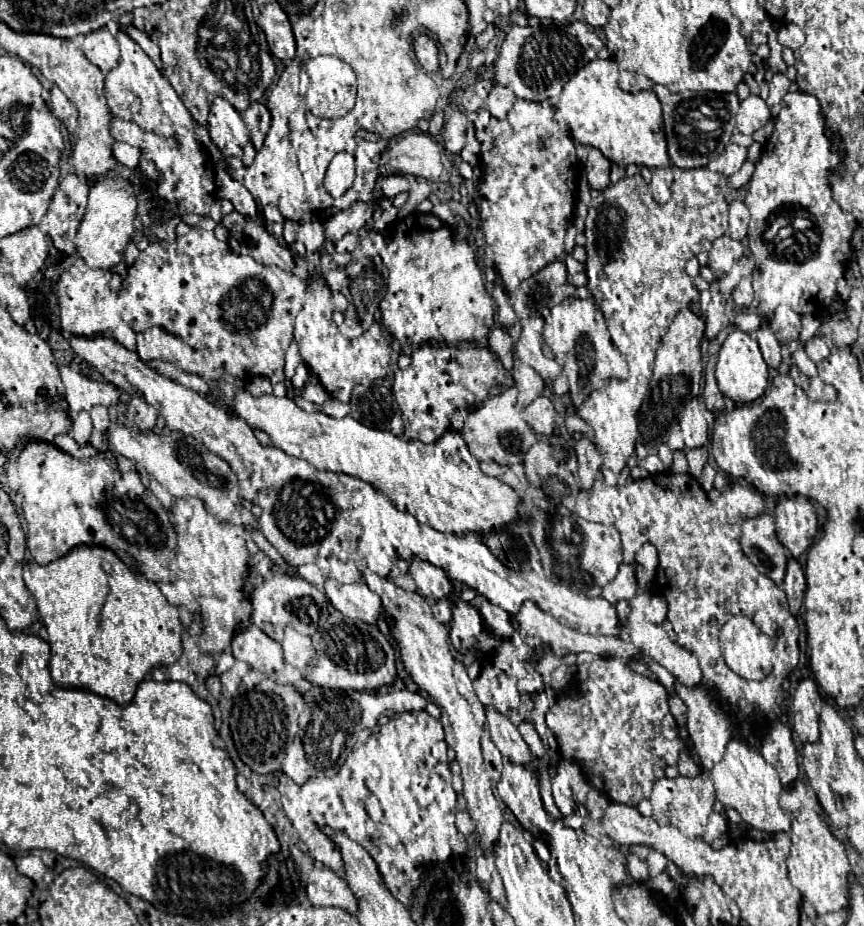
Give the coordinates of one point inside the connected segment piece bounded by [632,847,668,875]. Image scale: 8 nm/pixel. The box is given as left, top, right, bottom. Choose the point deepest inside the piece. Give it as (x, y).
(656, 863)

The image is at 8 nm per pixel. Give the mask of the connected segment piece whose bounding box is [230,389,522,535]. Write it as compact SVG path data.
M236 391L236 395L230 401L230 409L234 415L242 417L252 429L258 427L268 437L276 447L282 447L292 457L302 457L306 459L316 471L332 471L332 473L346 473L358 479L364 479L376 491L380 491L390 503L396 503L396 507L406 509L412 513L416 519L422 523L428 523L430 527L438 531L448 531L448 533L490 533L498 529L504 523L518 521L518 503L522 499L522 489L514 489L506 483L500 483L496 477L486 475L478 467L478 459L470 453L466 441L462 439L460 431L448 429L436 443L420 443L416 439L406 441L392 431L382 431L382 429L372 429L356 421L354 417L330 417L322 411L308 413L302 407L296 405L294 399L290 397L276 397L276 395L262 395L254 397L248 391Z

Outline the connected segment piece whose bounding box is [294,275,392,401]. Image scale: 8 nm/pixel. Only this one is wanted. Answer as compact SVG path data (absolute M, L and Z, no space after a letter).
M314 275L308 281L306 303L294 319L294 339L298 343L302 363L316 375L316 379L324 385L324 389L336 399L348 401L352 387L356 383L360 383L362 379L376 379L387 375L392 349L377 322L366 331L366 335L360 335L358 339L342 337L342 333L332 321L332 309L334 309L332 293L326 281Z

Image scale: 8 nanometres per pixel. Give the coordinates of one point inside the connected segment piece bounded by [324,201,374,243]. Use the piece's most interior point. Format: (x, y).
(351, 220)

